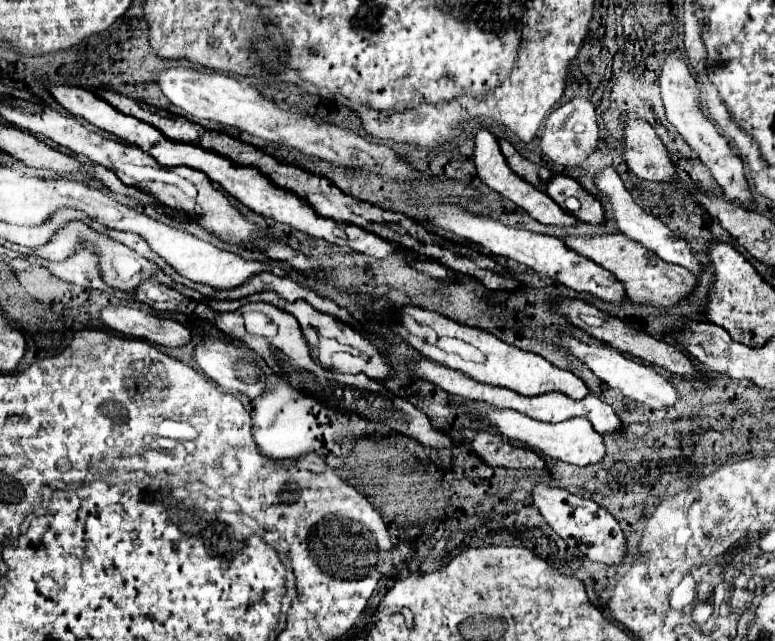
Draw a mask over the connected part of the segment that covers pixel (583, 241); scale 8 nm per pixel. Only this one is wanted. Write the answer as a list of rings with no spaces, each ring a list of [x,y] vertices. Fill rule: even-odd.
[[[625,235],[565,237],[563,241],[565,241],[565,245],[569,249],[573,249],[573,251],[585,255],[585,257],[589,257],[591,261],[595,261],[603,269],[611,271],[625,285],[627,297],[635,305],[651,305],[651,307],[659,307],[659,309],[675,307],[699,283],[697,277],[693,273],[689,273],[685,267],[661,261],[653,251],[645,249],[641,243],[637,243],[637,241],[633,241],[633,239],[625,237]]]

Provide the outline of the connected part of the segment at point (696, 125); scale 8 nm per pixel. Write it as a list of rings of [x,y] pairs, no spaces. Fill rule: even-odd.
[[[673,53],[671,57],[667,57],[667,63],[663,65],[663,73],[659,77],[659,85],[661,85],[663,103],[667,109],[667,119],[677,127],[677,131],[683,135],[683,139],[699,153],[699,159],[711,169],[715,181],[725,191],[727,201],[751,203],[753,193],[749,189],[749,183],[747,183],[747,177],[743,171],[743,161],[741,161],[741,157],[737,157],[731,151],[731,145],[727,143],[727,139],[723,135],[719,135],[715,125],[703,115],[703,111],[699,107],[701,105],[701,91],[697,95],[697,83],[693,79],[693,75],[689,73],[687,63],[679,57],[679,53]]]

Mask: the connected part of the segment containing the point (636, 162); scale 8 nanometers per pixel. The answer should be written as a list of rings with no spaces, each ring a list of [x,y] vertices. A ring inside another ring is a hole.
[[[625,119],[625,161],[645,181],[675,183],[675,165],[655,129],[639,119]]]

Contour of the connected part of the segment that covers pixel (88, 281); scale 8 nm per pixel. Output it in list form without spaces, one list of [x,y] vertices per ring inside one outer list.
[[[87,249],[77,251],[67,261],[61,261],[61,263],[51,263],[51,261],[43,261],[43,259],[37,259],[37,257],[33,257],[33,261],[41,263],[41,265],[49,263],[49,271],[63,281],[75,283],[79,287],[99,289],[101,275],[99,275],[99,269],[97,269],[97,255],[87,251]]]

